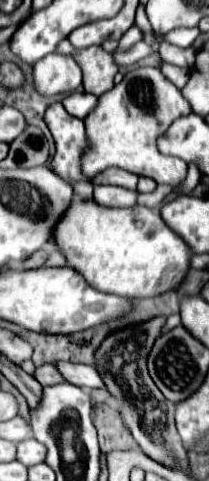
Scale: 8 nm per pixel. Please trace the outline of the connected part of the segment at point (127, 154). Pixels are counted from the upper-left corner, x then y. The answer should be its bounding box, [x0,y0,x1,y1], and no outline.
[82,67,192,187]

